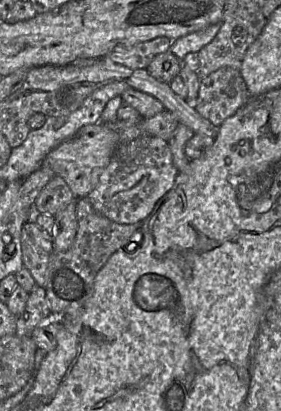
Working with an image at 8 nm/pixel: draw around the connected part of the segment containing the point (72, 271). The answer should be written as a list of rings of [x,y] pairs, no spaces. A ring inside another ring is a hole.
[[[87,198],[77,200],[78,229],[72,246],[67,251],[57,251],[51,255],[45,284],[46,296],[53,317],[61,316],[68,310],[77,310],[93,294],[95,277],[99,270],[117,250],[137,251],[143,235],[142,221],[134,224],[119,224],[97,213]],[[137,241],[137,244],[131,243]]]

